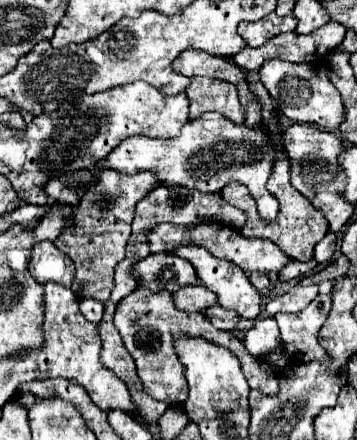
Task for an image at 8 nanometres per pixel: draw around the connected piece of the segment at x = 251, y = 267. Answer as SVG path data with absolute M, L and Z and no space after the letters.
M201 222L201 224L195 224L195 226L161 224L149 234L151 252L167 252L175 244L199 244L199 246L207 248L213 256L225 258L225 260L237 264L245 274L251 274L251 272L281 272L285 268L285 264L289 262L289 258L273 242L261 240L261 238L255 238L255 240L243 238L239 230L235 230L227 224L221 224L221 222Z

